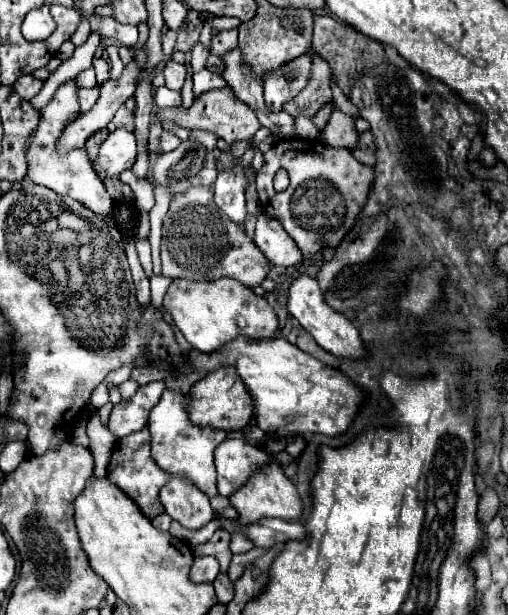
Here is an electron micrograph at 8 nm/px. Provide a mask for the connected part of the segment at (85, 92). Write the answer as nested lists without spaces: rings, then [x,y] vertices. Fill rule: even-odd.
[[[94,87],[94,89],[80,89],[80,113],[86,113],[86,111],[90,111],[92,107],[94,107],[94,103],[96,103],[96,99],[100,97],[100,91],[98,91],[100,87]]]

